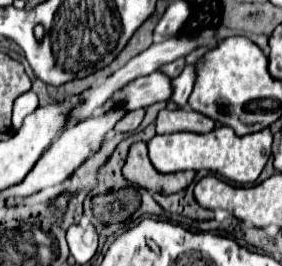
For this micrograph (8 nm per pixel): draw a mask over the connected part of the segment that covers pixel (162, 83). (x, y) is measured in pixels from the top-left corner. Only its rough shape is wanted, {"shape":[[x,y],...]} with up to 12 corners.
{"shape":[[156,71],[138,77],[108,105],[134,111],[168,101],[172,77]]}

